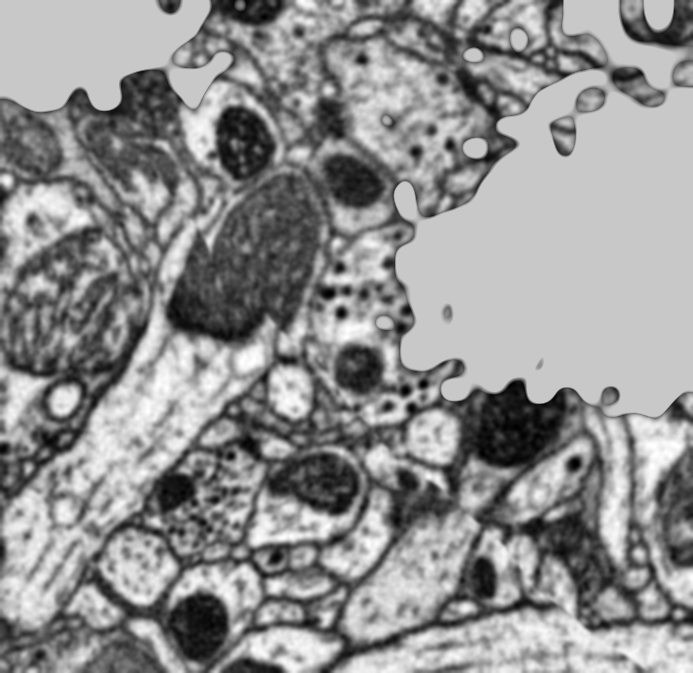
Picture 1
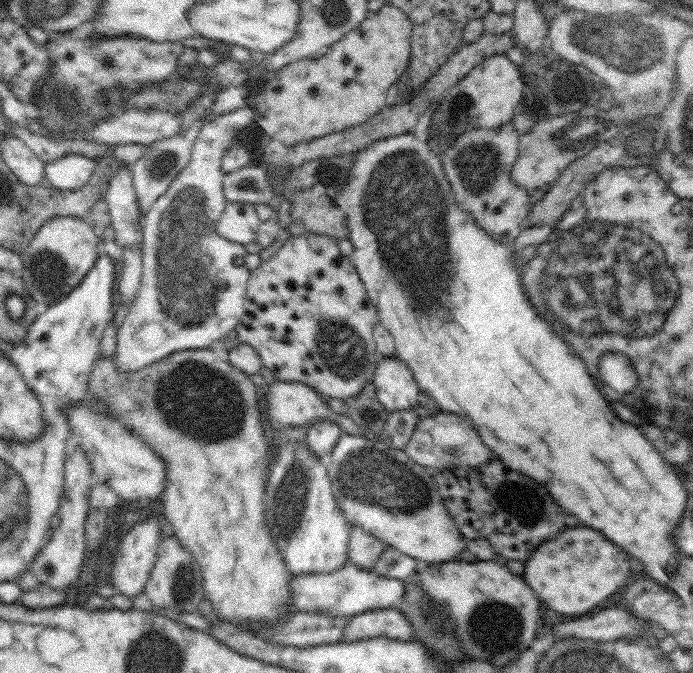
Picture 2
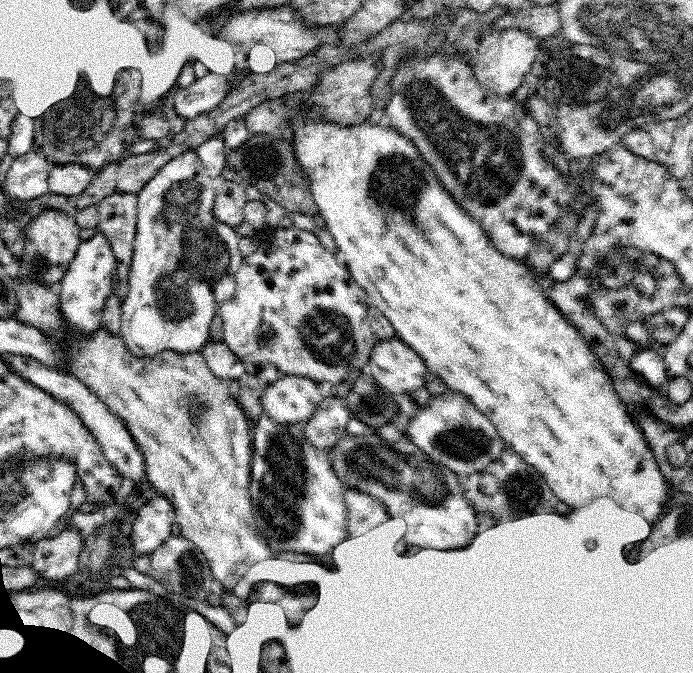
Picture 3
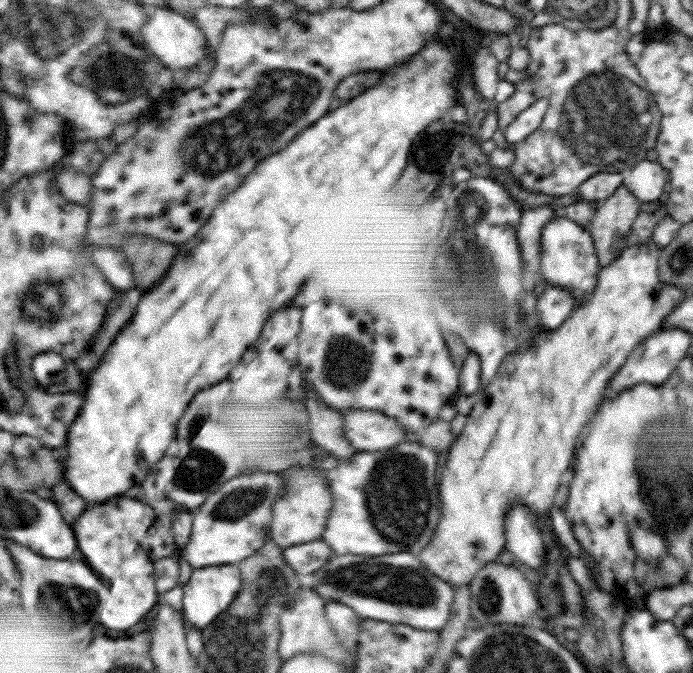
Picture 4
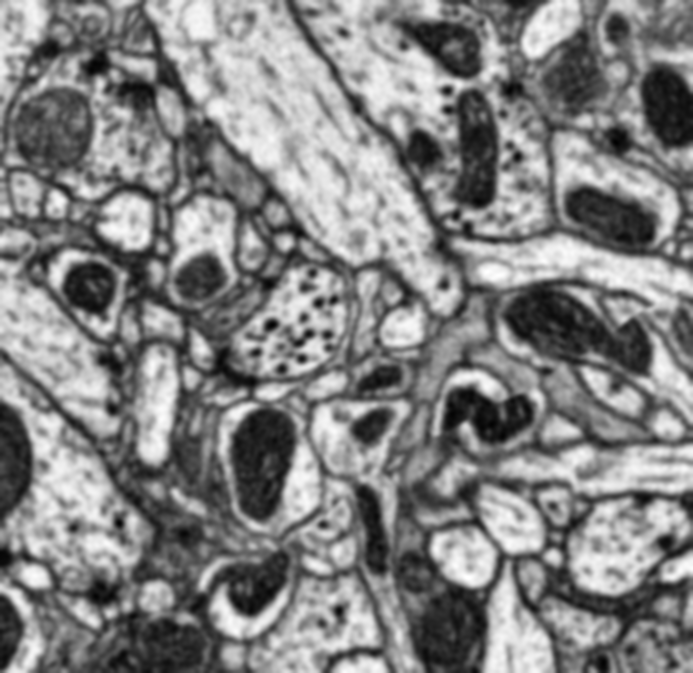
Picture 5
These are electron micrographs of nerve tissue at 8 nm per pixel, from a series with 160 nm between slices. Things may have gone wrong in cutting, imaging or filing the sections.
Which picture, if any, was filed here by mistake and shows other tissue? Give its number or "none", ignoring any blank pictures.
none

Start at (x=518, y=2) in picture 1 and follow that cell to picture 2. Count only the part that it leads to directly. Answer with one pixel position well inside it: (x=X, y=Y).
(x=255, y=15)

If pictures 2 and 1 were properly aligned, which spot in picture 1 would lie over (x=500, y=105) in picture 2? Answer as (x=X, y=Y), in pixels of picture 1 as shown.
(x=194, y=117)

